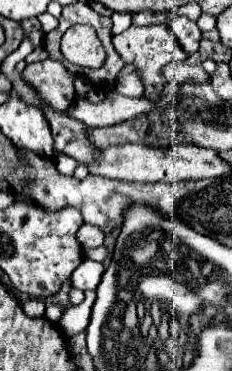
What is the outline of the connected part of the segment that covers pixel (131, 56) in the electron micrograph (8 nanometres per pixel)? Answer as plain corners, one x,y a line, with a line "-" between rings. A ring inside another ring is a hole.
133,25
113,37
113,47
125,63
131,63
137,67
137,71
143,79
143,85
145,85
145,97
151,101
159,101
159,93
165,87
165,79
163,79
161,69
167,63
181,63
187,59
187,55
183,53
183,49
175,41
175,37
169,33
167,25
149,25
149,27
135,27

